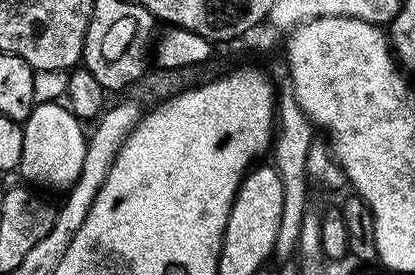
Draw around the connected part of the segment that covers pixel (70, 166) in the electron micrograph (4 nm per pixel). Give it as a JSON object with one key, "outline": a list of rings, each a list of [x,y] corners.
{"outline":[[[67,104],[37,105],[32,114],[23,121],[22,159],[18,172],[25,182],[33,181],[44,189],[67,191],[82,175],[82,163],[86,159],[86,129]]]}

